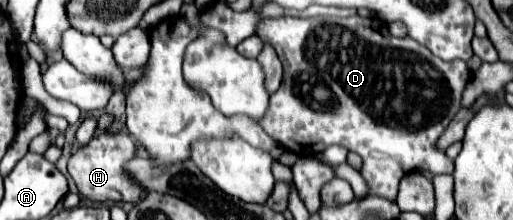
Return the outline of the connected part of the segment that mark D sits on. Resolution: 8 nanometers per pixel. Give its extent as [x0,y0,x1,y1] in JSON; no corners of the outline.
[256,17,470,201]

